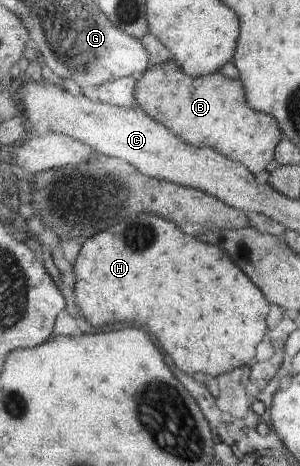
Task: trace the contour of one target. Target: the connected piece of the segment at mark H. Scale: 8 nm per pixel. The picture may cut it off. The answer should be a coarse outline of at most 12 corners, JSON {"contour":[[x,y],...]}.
{"contour":[[156,214],[83,244],[91,326],[149,326],[188,374],[256,362],[272,304]]}

